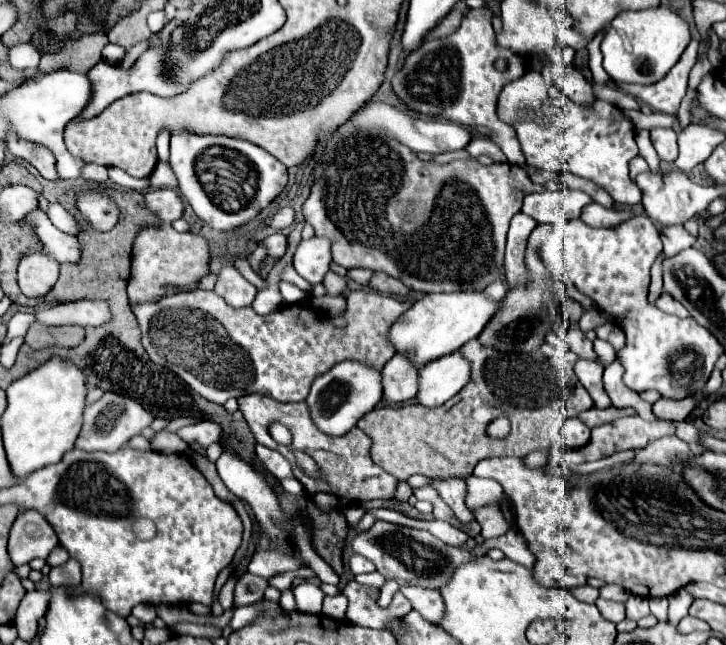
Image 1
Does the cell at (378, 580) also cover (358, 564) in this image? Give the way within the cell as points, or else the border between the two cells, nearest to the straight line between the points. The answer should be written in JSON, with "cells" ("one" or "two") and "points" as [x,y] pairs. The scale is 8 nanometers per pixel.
{"cells":"two","points":[[355,576],[359,574],[373,573],[375,570]]}

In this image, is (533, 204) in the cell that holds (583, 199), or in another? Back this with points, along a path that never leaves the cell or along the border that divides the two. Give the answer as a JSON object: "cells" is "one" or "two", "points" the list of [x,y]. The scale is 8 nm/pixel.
{"cells":"one","points":[[532,200]]}

